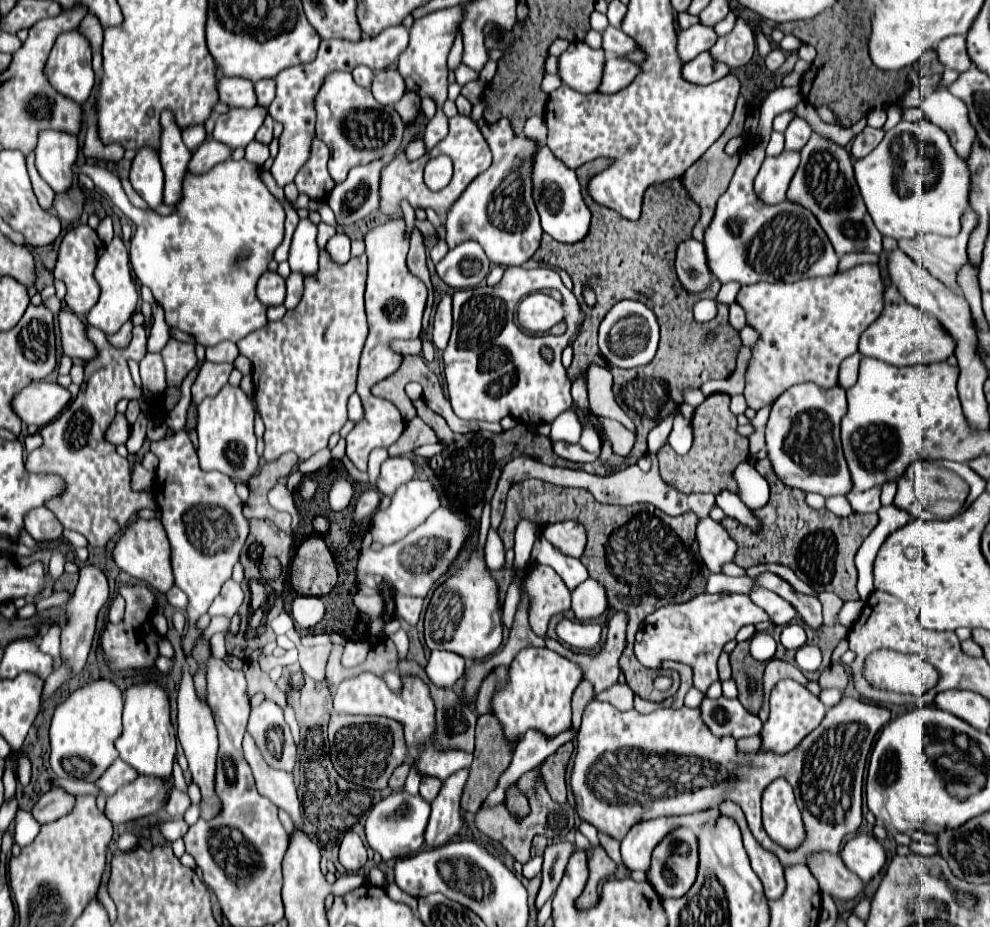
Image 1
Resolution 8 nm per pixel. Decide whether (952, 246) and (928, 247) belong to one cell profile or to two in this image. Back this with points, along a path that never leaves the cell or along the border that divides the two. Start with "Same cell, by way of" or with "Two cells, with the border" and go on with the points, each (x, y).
Same cell, by way of (940, 250)

